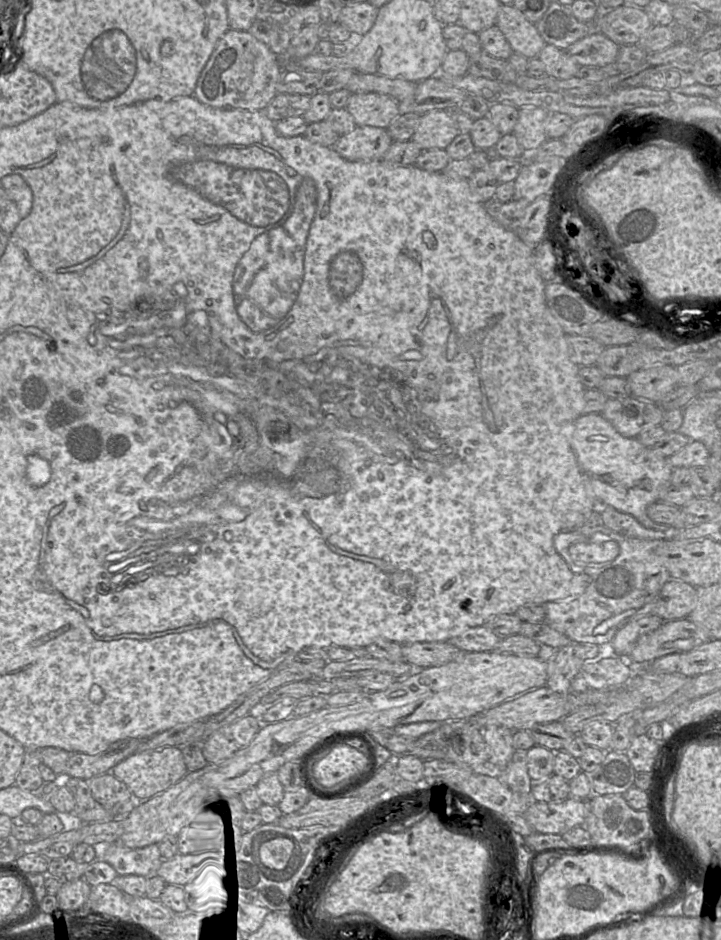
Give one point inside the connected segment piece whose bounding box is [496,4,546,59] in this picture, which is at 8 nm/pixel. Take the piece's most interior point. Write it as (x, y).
(523, 36)

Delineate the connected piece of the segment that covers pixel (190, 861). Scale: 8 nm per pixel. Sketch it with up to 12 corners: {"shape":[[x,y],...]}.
{"shape":[[198,853],[177,854],[157,871],[166,884],[184,886],[203,869]]}

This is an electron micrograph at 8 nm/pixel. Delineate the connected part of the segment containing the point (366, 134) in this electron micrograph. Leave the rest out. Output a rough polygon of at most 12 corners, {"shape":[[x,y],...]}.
{"shape":[[357,126],[332,148],[348,161],[382,160],[386,128]]}

